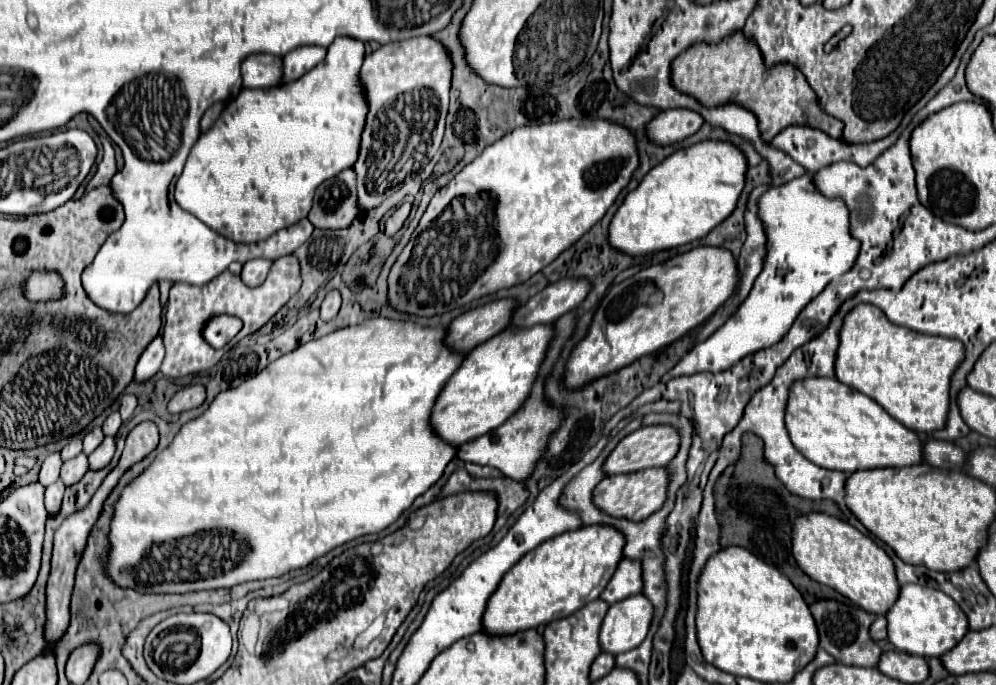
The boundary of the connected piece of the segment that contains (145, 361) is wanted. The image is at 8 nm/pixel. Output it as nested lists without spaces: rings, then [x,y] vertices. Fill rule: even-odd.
[[[157,336],[147,348],[145,352],[141,354],[139,362],[137,362],[137,368],[135,368],[135,380],[143,382],[147,378],[153,378],[157,372],[159,372],[159,366],[163,362],[163,356],[165,356],[165,348],[163,348],[163,338]]]

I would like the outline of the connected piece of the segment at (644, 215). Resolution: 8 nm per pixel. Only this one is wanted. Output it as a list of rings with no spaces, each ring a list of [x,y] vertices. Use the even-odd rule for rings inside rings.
[[[705,140],[673,152],[625,196],[609,224],[609,244],[627,256],[645,256],[707,236],[735,210],[745,172],[745,156],[729,142]]]

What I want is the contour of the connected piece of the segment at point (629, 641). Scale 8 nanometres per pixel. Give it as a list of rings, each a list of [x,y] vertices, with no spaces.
[[[643,594],[609,606],[599,630],[601,652],[615,656],[637,648],[647,636],[651,618],[653,606]]]

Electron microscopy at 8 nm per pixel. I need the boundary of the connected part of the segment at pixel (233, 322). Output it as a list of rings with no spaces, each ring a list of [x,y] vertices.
[[[219,315],[211,318],[203,328],[203,338],[213,348],[223,348],[243,326],[242,321],[229,315]]]

